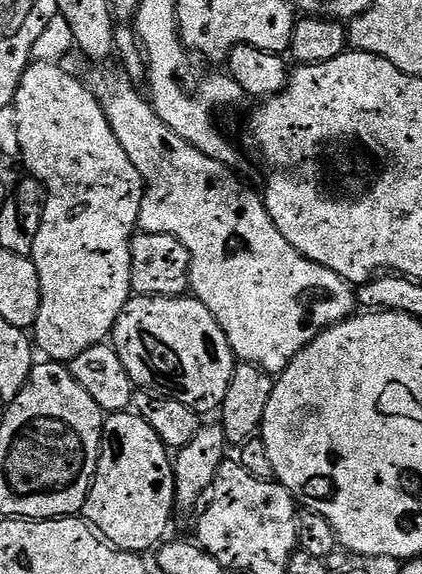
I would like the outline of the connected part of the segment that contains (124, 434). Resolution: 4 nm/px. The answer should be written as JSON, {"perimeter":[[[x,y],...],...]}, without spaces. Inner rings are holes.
{"perimeter":[[[106,414],[102,424],[102,451],[98,457],[98,473],[94,475],[94,482],[90,485],[90,495],[86,497],[86,521],[117,550],[147,552],[150,549],[153,551],[167,537],[166,529],[170,526],[170,517],[173,514],[176,514],[174,468],[168,447],[139,414]]]}

